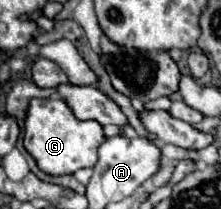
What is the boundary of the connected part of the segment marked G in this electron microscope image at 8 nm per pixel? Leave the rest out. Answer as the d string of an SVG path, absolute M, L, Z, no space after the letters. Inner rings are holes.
M33 99L25 119L25 149L33 155L39 169L49 175L69 175L97 163L97 147L105 141L97 121L79 121L61 99Z

